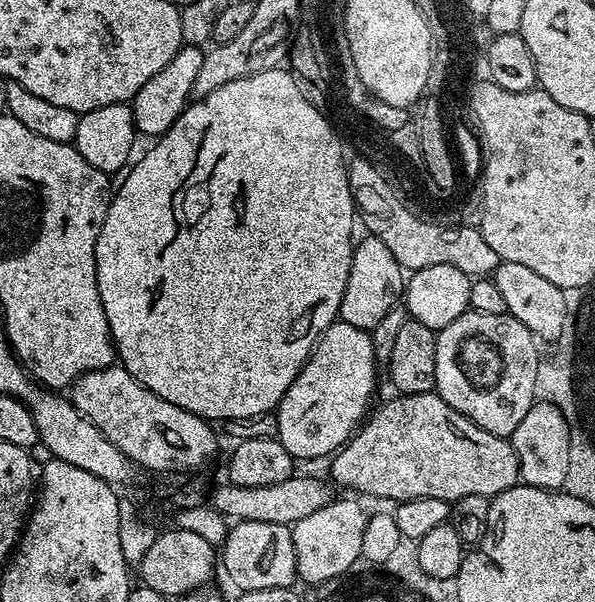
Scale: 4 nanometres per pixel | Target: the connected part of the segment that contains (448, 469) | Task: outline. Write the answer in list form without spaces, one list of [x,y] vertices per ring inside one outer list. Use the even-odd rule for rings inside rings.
[[[434,391],[411,395],[395,394],[393,398],[378,412],[375,410],[351,435],[350,440],[334,452],[329,460],[329,478],[335,484],[338,482],[340,486],[350,490],[347,492],[357,493],[359,496],[375,495],[378,499],[394,499],[393,501],[440,497],[440,501],[448,501],[451,505],[460,497],[493,497],[510,487],[519,486],[516,449],[509,438],[488,433],[488,429],[480,429],[480,425],[456,413],[456,409],[452,409],[452,405],[445,403]]]

